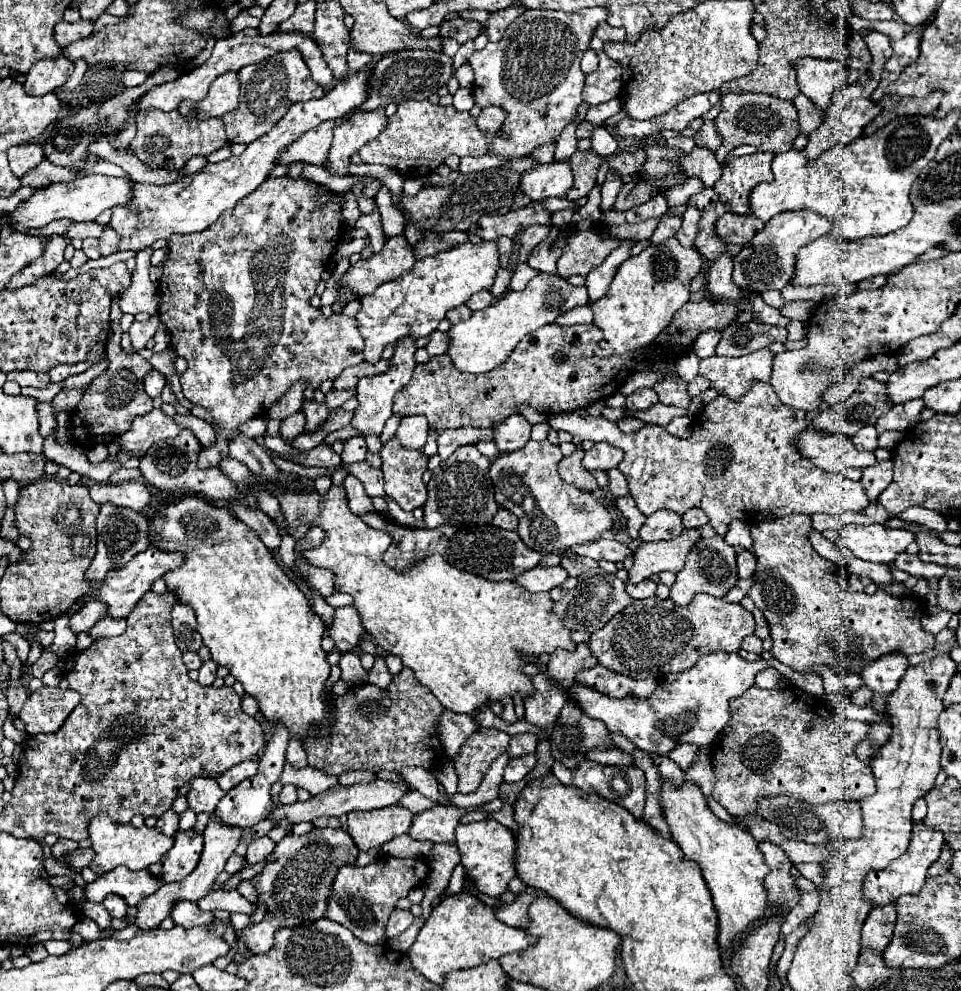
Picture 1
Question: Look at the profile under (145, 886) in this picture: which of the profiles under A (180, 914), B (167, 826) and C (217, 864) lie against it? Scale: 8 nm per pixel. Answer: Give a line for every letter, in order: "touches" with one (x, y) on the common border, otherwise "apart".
A: apart
B: apart
C: touches (152, 892)

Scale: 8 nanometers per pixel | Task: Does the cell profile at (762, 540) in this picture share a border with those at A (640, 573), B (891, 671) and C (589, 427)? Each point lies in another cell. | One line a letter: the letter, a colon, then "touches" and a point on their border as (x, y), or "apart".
A: apart
B: touches (881, 657)
C: touches (781, 517)

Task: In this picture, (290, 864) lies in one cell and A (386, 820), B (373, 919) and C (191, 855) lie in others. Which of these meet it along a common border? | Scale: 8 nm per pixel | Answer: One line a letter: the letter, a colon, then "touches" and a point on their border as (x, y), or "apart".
A: touches (352, 839)
B: touches (332, 886)
C: apart

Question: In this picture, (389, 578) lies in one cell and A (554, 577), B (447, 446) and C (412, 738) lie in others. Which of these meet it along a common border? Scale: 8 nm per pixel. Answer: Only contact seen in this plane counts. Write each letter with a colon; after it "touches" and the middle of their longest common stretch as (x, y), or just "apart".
A: touches (528, 590)
B: apart
C: touches (425, 686)

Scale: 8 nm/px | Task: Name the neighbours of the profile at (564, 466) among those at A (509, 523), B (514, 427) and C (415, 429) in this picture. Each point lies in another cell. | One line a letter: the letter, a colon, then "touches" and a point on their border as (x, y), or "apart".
A: apart
B: apart
C: apart

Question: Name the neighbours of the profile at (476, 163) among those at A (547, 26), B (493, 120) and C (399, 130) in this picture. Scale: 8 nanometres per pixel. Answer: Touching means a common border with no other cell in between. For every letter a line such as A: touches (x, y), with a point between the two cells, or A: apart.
A: touches (499, 155)
B: apart
C: touches (473, 156)

